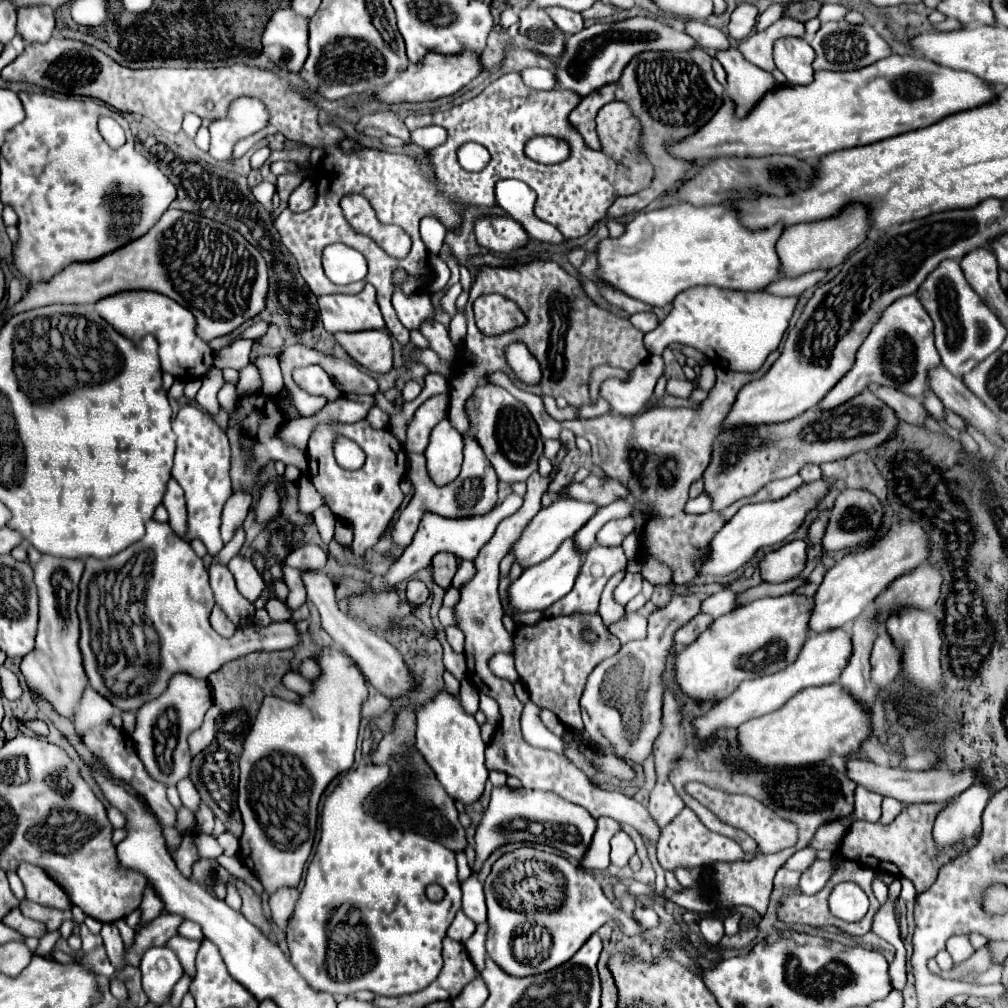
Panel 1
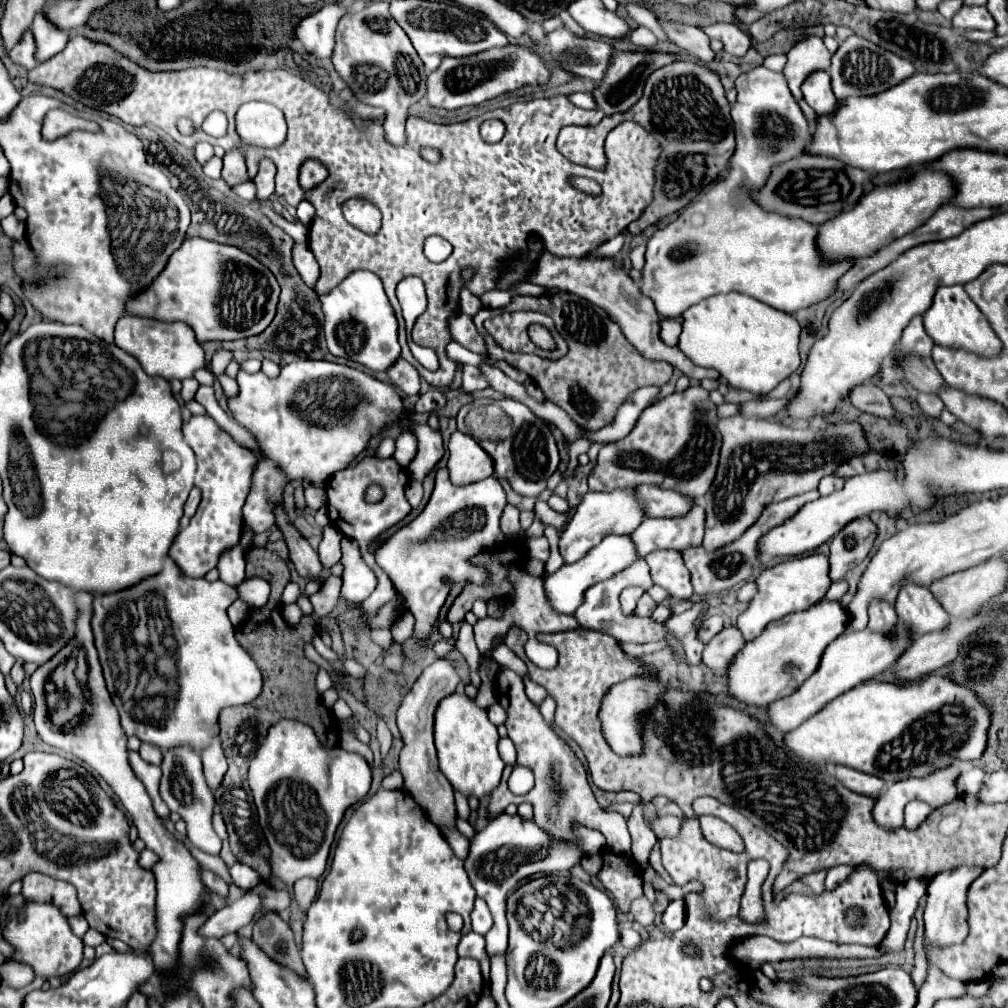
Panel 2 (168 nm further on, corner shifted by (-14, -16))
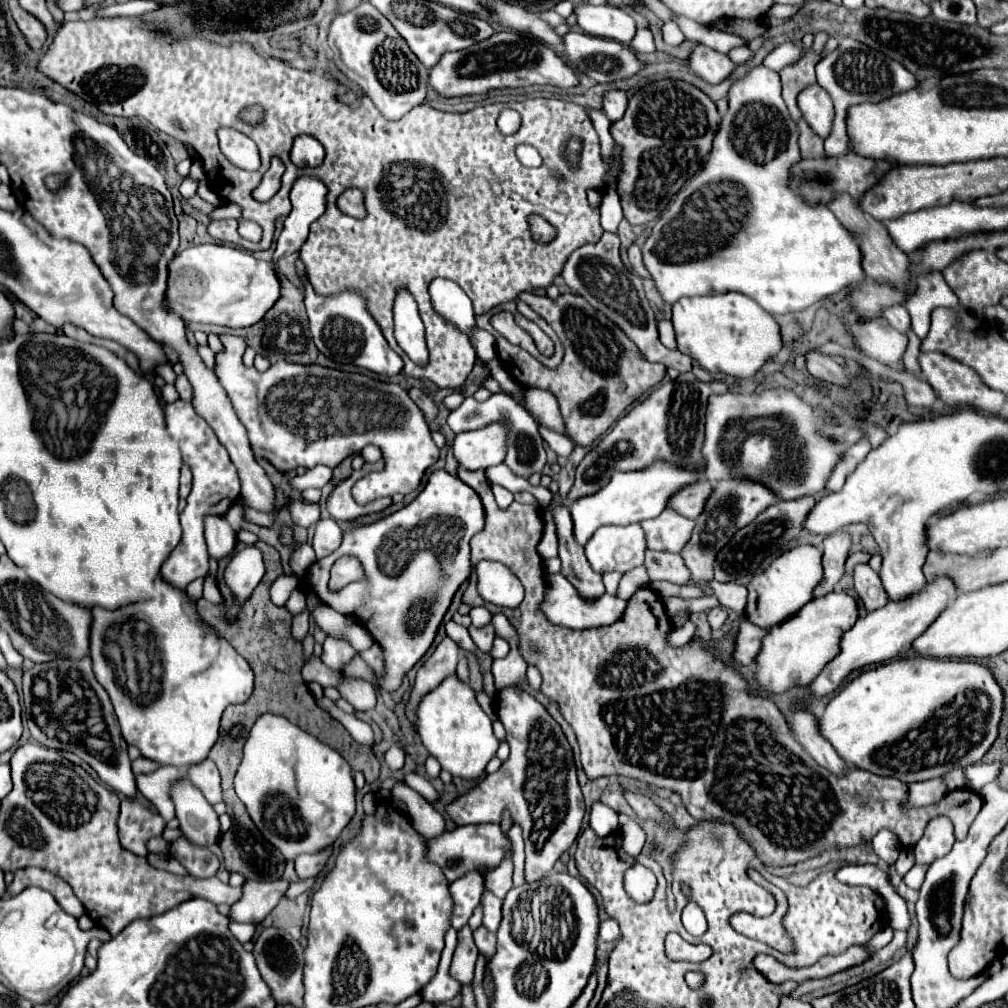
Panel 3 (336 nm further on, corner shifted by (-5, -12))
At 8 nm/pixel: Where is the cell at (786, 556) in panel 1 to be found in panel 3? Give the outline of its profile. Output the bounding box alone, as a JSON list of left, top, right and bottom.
[745,546,823,628]

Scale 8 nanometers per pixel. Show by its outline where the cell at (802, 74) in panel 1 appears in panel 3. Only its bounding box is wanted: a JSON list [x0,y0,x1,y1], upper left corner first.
[797,82,835,138]

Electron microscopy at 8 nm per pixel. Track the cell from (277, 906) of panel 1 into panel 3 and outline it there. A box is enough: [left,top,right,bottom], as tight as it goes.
[295,850,331,880]

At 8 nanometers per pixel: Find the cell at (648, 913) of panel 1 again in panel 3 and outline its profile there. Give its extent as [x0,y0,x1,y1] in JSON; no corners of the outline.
[599,920,619,942]

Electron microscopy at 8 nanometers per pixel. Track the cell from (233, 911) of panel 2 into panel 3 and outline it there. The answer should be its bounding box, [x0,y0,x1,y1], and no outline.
[229,880,289,924]

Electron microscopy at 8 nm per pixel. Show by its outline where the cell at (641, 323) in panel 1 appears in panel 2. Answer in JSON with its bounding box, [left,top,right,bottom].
[660,318,680,346]

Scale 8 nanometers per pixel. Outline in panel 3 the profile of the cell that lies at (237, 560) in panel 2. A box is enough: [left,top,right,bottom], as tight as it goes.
[205,516,237,560]

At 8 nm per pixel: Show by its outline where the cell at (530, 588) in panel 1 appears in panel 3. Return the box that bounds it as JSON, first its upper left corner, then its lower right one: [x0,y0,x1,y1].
[585,524,645,574]

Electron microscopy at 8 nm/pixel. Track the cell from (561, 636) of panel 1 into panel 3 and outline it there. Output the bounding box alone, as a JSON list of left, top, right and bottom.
[459,466,983,866]

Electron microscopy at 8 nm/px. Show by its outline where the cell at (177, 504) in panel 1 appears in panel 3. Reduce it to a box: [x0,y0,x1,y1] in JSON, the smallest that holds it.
[181,466,191,506]

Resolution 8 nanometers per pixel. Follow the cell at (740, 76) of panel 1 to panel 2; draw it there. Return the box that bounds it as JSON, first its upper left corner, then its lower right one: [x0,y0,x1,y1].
[642,66,856,318]

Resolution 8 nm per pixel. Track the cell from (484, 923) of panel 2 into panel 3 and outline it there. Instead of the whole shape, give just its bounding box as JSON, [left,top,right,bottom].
[449,872,483,930]

